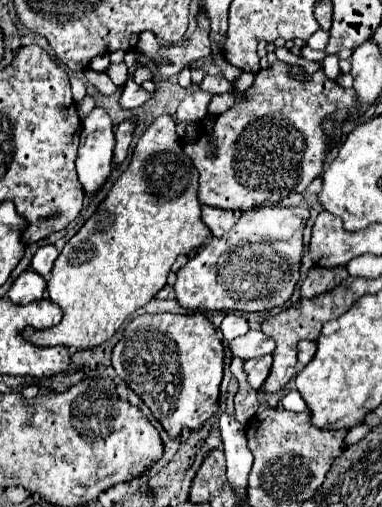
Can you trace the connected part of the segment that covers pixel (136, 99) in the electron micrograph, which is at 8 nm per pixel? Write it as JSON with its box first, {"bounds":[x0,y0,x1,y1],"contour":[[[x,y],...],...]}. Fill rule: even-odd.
{"bounds":[121,69,153,109],"contour":[[[129,69],[129,77],[127,77],[127,83],[125,87],[121,89],[121,107],[123,109],[135,109],[139,105],[143,105],[145,101],[149,101],[153,97],[153,93],[145,91],[141,85],[137,85],[133,81],[133,69]]]}

